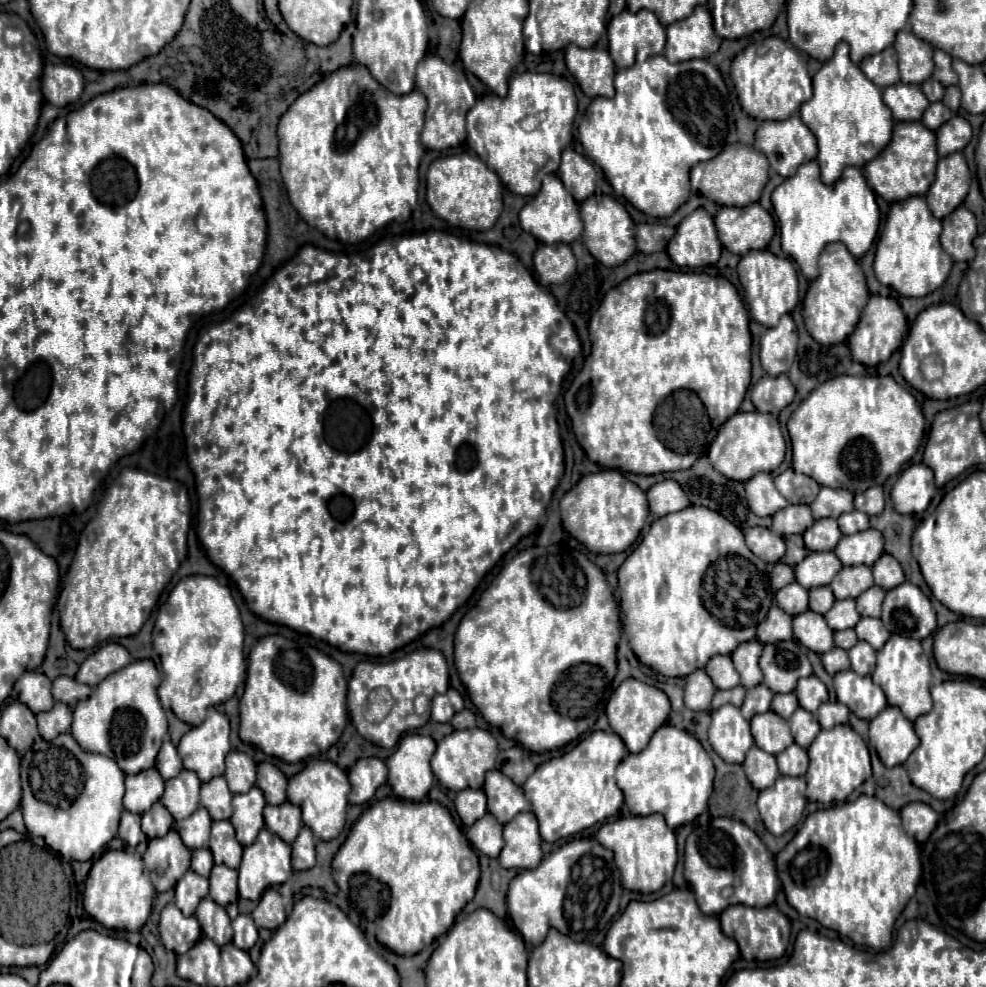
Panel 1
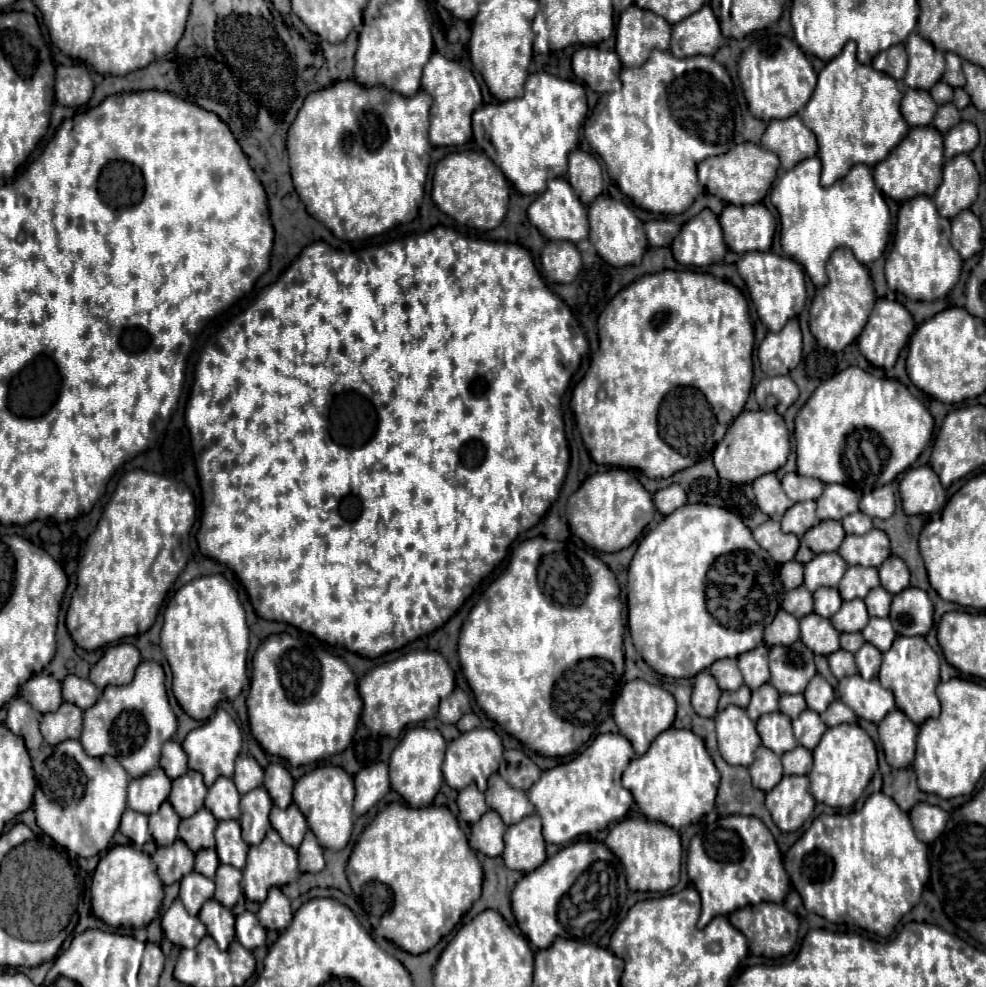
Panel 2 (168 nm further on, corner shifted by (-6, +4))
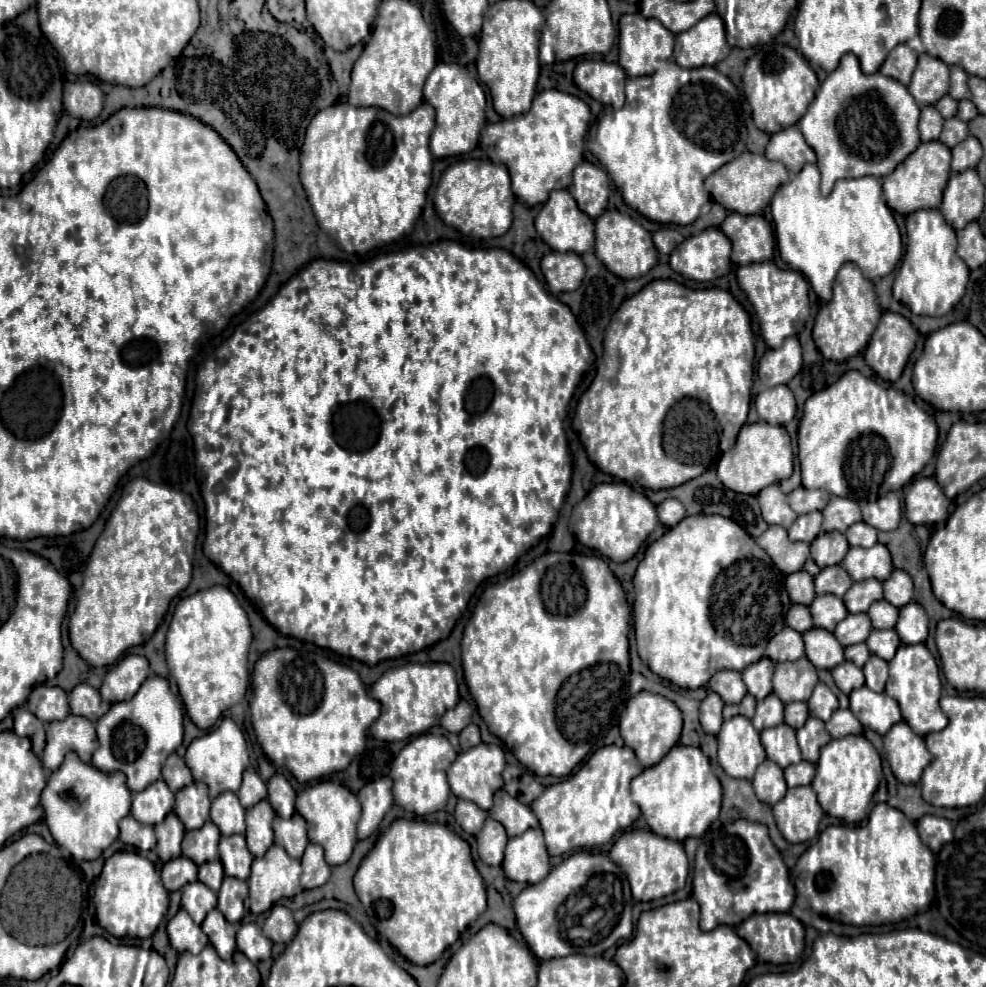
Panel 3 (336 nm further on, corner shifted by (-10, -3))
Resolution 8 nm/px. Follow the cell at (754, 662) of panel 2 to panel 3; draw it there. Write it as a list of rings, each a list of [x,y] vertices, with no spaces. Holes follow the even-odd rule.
[[[767,657],[759,659],[759,663],[753,663],[747,667],[741,675],[747,685],[747,691],[755,695],[757,701],[763,701],[771,693],[771,675],[775,671],[775,663]]]

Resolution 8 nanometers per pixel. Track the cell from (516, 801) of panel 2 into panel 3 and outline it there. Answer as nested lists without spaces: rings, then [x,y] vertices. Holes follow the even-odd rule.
[[[503,789],[495,791],[493,807],[489,809],[489,815],[493,819],[499,819],[499,823],[503,823],[509,837],[517,837],[527,829],[539,825],[531,807],[525,803],[519,803],[517,799],[511,799],[511,795],[507,795],[507,791]]]

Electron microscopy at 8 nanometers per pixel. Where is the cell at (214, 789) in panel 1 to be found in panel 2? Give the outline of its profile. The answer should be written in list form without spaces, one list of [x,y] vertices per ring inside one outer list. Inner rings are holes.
[[[221,776],[209,788],[205,808],[211,810],[211,814],[217,820],[237,820],[239,818],[239,792],[233,780],[227,780]]]

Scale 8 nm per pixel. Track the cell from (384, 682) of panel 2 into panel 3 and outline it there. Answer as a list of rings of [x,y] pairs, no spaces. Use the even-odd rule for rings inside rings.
[[[409,663],[389,669],[373,683],[369,695],[381,703],[381,715],[371,725],[371,735],[381,741],[403,741],[425,733],[441,721],[451,705],[457,705],[459,701],[455,671],[447,663]]]

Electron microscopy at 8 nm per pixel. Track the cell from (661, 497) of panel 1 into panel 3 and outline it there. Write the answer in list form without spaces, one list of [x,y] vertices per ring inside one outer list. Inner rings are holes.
[[[665,499],[657,505],[657,515],[665,527],[673,527],[685,517],[685,507],[679,503],[679,499]]]

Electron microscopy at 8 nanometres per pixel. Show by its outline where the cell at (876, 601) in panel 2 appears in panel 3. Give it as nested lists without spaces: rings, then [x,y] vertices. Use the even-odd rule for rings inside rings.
[[[881,599],[879,603],[871,605],[871,611],[867,611],[871,617],[871,623],[875,629],[893,629],[899,617],[899,609],[891,607],[891,603],[887,603],[885,599]]]

